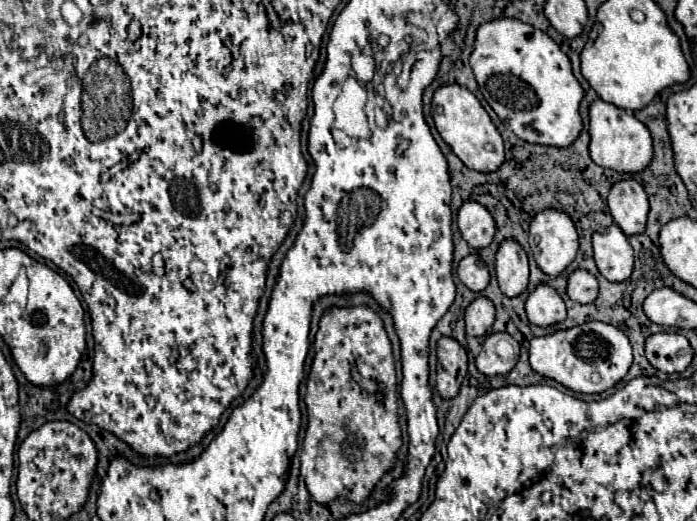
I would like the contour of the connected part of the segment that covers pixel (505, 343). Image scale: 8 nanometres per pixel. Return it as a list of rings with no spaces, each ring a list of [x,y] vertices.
[[[491,333],[477,355],[477,369],[485,375],[509,373],[519,361],[519,343],[509,333]]]

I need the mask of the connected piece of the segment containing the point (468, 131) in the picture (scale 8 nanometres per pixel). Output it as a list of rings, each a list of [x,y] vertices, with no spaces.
[[[453,83],[453,85],[443,85],[443,87],[435,89],[431,109],[433,109],[431,113],[433,113],[435,127],[441,135],[441,139],[453,149],[453,153],[467,167],[487,173],[487,171],[495,171],[503,163],[503,159],[505,159],[503,139],[501,139],[497,127],[491,123],[487,111],[479,103],[479,99],[467,87]]]

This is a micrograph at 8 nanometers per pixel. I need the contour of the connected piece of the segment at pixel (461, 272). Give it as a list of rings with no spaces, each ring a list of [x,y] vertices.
[[[471,253],[459,261],[457,277],[471,291],[483,291],[489,285],[489,271],[475,253]]]

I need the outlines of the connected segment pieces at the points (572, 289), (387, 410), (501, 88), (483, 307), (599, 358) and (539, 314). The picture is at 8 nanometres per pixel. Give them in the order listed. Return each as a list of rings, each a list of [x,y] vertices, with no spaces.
[[[577,269],[567,279],[567,295],[577,303],[591,303],[597,299],[597,279],[585,269]]]
[[[357,305],[357,307],[329,307],[321,321],[319,321],[319,331],[315,335],[315,359],[309,371],[307,379],[307,395],[305,395],[305,405],[307,405],[307,431],[303,439],[303,451],[301,451],[301,477],[307,483],[307,489],[311,497],[317,503],[329,503],[335,497],[347,497],[355,503],[363,503],[375,483],[383,477],[385,471],[389,471],[395,465],[397,459],[397,449],[401,447],[401,429],[397,421],[397,377],[395,377],[395,365],[393,365],[393,351],[391,351],[391,341],[387,337],[383,319],[369,307],[369,305]]]
[[[511,17],[481,23],[469,65],[485,101],[519,139],[553,147],[567,147],[577,139],[583,127],[579,103],[585,91],[573,77],[569,57],[547,33]]]
[[[477,297],[465,309],[465,331],[469,337],[485,335],[495,321],[495,305],[487,297]]]
[[[589,321],[573,329],[555,331],[547,337],[533,337],[529,345],[529,363],[539,375],[561,383],[575,393],[591,395],[603,393],[619,383],[627,375],[633,355],[629,339],[621,329],[601,321]]]
[[[539,283],[535,287],[535,291],[529,293],[527,303],[525,303],[525,311],[527,311],[529,321],[539,327],[561,323],[567,315],[565,303],[559,297],[559,293],[545,283]]]

